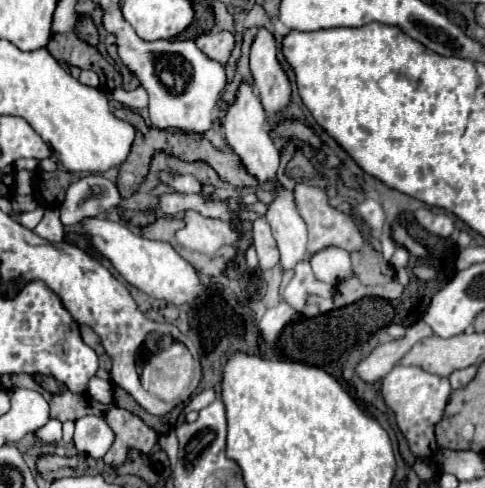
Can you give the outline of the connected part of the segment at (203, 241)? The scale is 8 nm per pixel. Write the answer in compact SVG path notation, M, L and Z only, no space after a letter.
M186 210L184 222L184 232L178 232L180 242L186 248L202 254L214 254L222 246L236 246L242 236L238 230L238 216L232 216L230 220L220 220L202 216L196 210Z

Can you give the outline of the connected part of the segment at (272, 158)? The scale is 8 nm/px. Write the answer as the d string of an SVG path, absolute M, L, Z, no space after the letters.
M248 84L240 86L240 94L238 94L236 102L228 108L228 114L224 120L224 136L226 136L228 144L234 148L234 152L244 160L244 166L248 168L248 172L252 172L252 176L256 176L262 184L274 180L278 164L280 164L280 152L276 150L276 144L272 142L272 138L268 134L266 112L264 112L258 96L254 94L252 86L248 86Z

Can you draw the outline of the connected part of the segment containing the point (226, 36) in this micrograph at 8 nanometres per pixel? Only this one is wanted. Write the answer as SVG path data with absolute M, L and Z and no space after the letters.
M226 30L216 32L216 34L212 34L212 32L210 34L202 34L194 42L210 60L220 62L222 66L226 66L230 54L234 50L234 44L236 44L234 42L234 34L226 32Z

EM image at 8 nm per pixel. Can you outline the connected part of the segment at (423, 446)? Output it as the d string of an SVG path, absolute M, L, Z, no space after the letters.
M398 364L382 380L382 390L380 392L382 392L388 408L394 410L396 422L398 422L402 434L406 436L406 440L410 444L410 450L418 458L430 458L432 454L436 454L438 444L436 444L434 426L442 420L446 402L452 394L448 378L430 374L430 372L422 370L420 366L402 366L402 364Z

